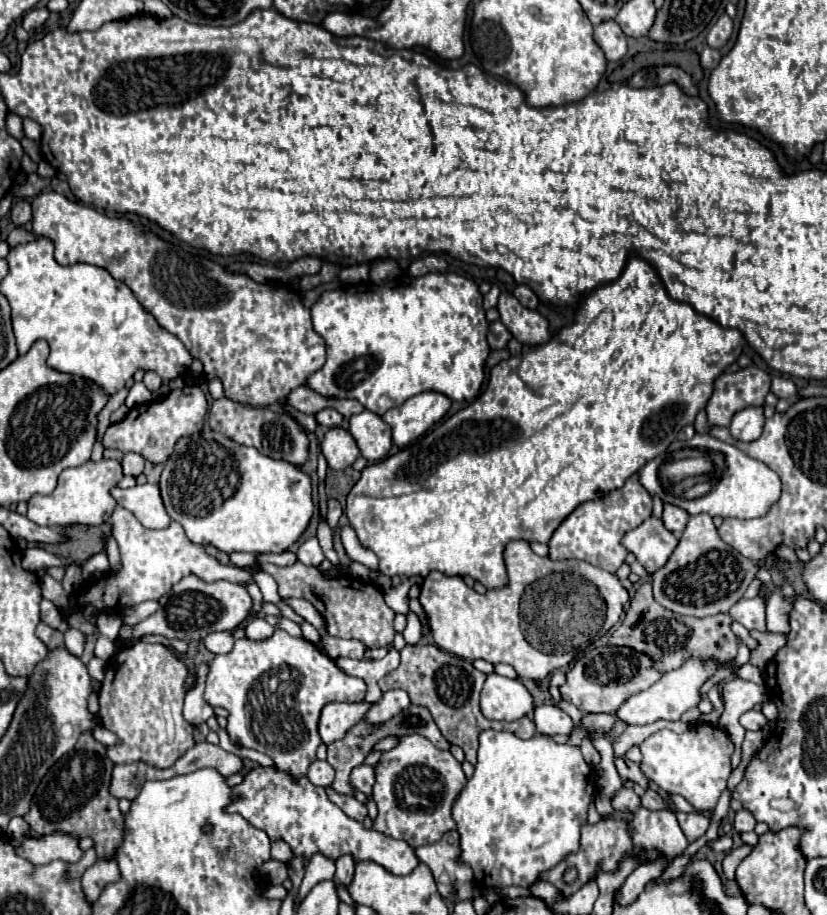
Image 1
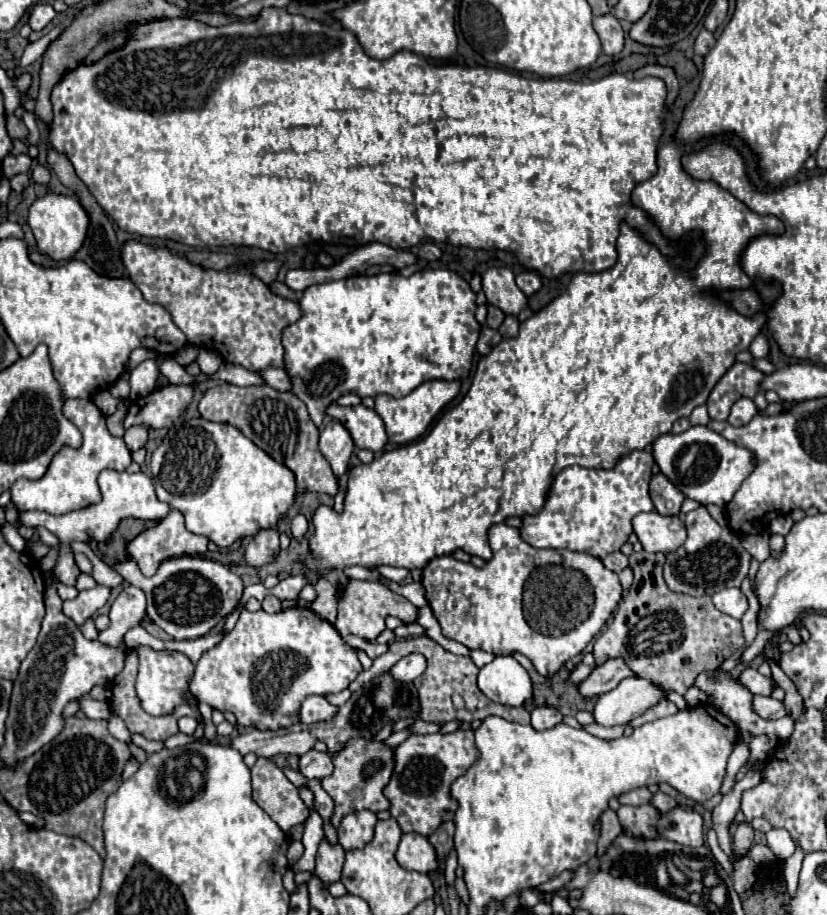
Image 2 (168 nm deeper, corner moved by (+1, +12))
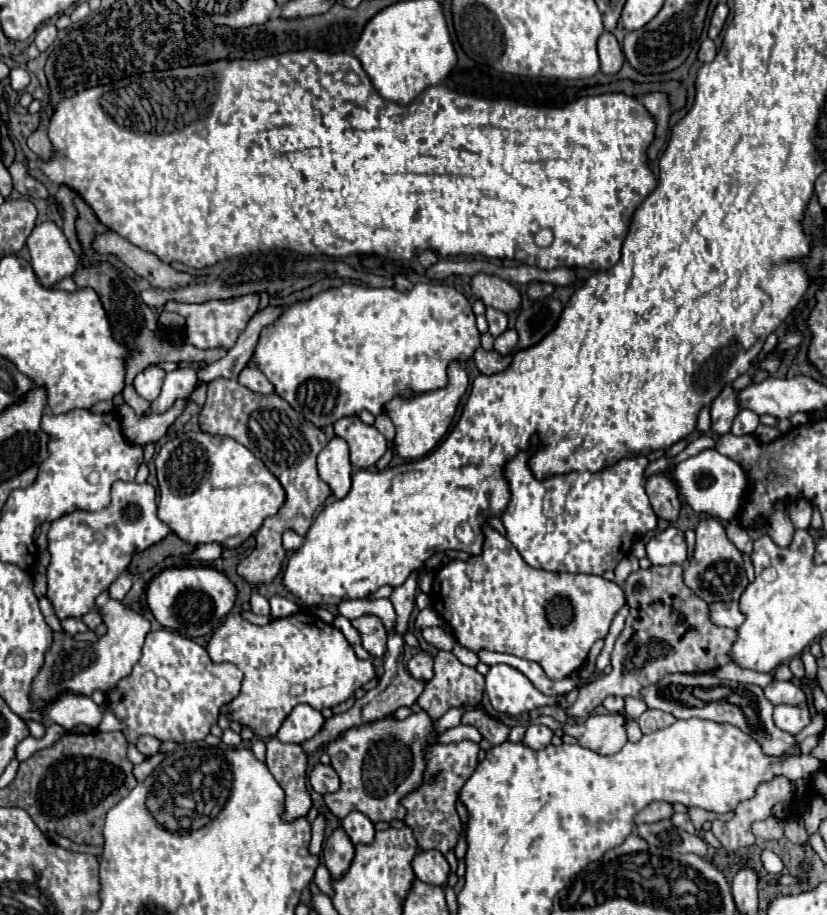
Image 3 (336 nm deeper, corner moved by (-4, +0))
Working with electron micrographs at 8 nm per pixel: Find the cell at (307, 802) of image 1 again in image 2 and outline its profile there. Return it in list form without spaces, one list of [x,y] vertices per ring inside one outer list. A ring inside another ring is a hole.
[[[416,833],[402,835],[402,841],[396,851],[396,861],[404,869],[414,869],[420,873],[430,873],[438,867],[434,847],[428,843],[424,835],[416,835]]]

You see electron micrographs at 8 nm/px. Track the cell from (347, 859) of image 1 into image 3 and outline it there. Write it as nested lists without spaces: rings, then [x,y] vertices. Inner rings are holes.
[[[351,811],[343,821],[341,827],[347,831],[347,835],[351,837],[351,841],[357,843],[371,843],[375,837],[375,829],[373,823],[369,821],[367,815],[359,813],[359,811]]]

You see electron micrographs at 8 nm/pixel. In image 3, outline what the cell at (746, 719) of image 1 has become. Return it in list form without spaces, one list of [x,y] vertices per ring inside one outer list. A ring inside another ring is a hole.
[[[777,705],[773,713],[775,725],[783,731],[789,731],[797,735],[801,729],[805,729],[811,723],[809,709],[807,707],[793,707],[793,705]]]

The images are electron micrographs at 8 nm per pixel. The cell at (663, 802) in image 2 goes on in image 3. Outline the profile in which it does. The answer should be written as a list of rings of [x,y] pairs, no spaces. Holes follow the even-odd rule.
[[[675,813],[675,815],[671,817],[671,821],[673,821],[675,827],[679,827],[679,829],[683,829],[683,831],[687,831],[687,833],[697,833],[687,813]]]

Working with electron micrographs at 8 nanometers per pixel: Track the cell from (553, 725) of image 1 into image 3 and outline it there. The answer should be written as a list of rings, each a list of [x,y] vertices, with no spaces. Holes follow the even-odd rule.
[[[531,725],[527,727],[525,731],[525,737],[523,737],[523,743],[533,749],[533,751],[539,751],[539,749],[545,749],[549,743],[551,743],[551,737],[553,737],[553,731],[545,725]]]

